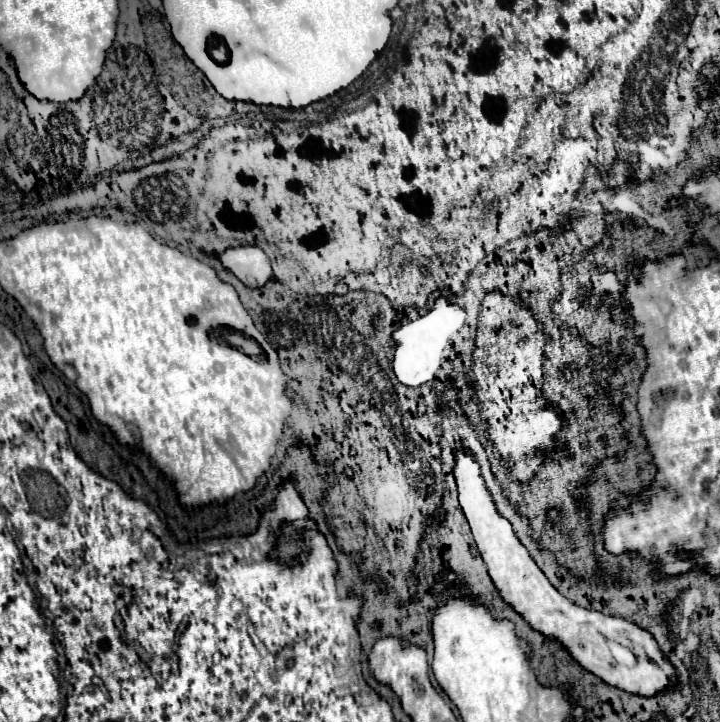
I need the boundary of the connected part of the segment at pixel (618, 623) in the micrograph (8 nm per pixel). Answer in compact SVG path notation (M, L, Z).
M460 445L452 449L452 455L454 455L452 475L458 487L460 507L470 523L474 541L490 571L490 577L498 587L500 595L504 597L504 601L510 603L518 613L522 613L524 619L536 631L560 641L586 671L598 675L608 685L614 685L626 693L634 693L640 697L654 697L674 687L678 681L678 671L666 659L652 633L648 633L646 629L638 627L632 621L582 609L572 601L568 601L564 595L560 595L550 585L540 567L534 563L528 549L518 541L510 521L498 513L496 501L490 495L488 485L482 477L478 459Z

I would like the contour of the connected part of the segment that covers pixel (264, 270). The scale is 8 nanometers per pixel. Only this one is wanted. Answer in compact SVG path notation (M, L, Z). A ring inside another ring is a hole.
M244 245L244 247L226 249L220 255L220 261L250 289L262 287L274 275L270 259L264 253L264 249L260 249L260 247Z

